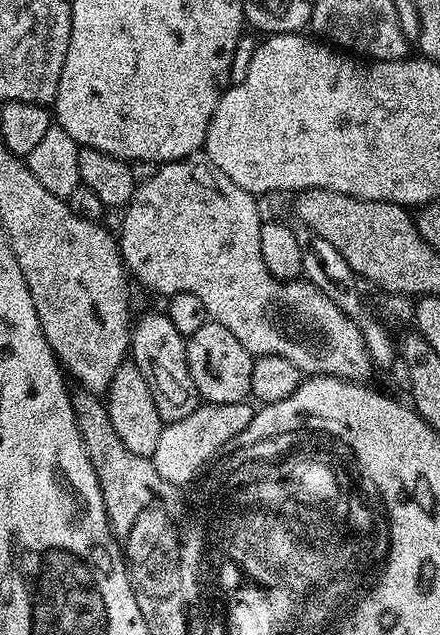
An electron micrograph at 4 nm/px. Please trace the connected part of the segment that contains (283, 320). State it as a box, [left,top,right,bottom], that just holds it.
[117,153,373,383]

